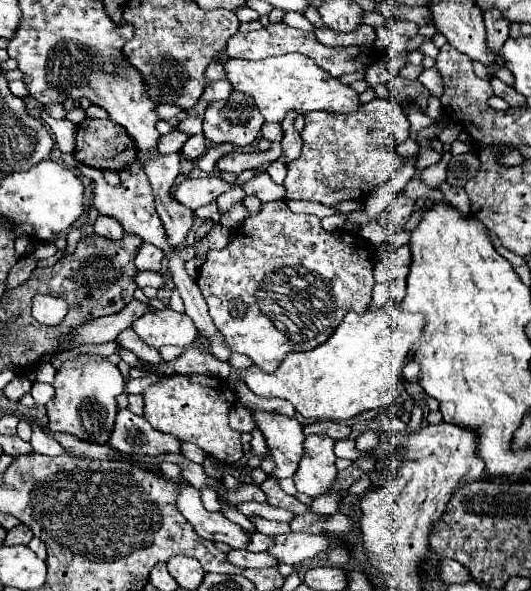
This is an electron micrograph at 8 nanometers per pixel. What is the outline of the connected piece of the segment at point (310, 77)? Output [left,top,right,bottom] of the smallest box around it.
[223,53,361,121]

